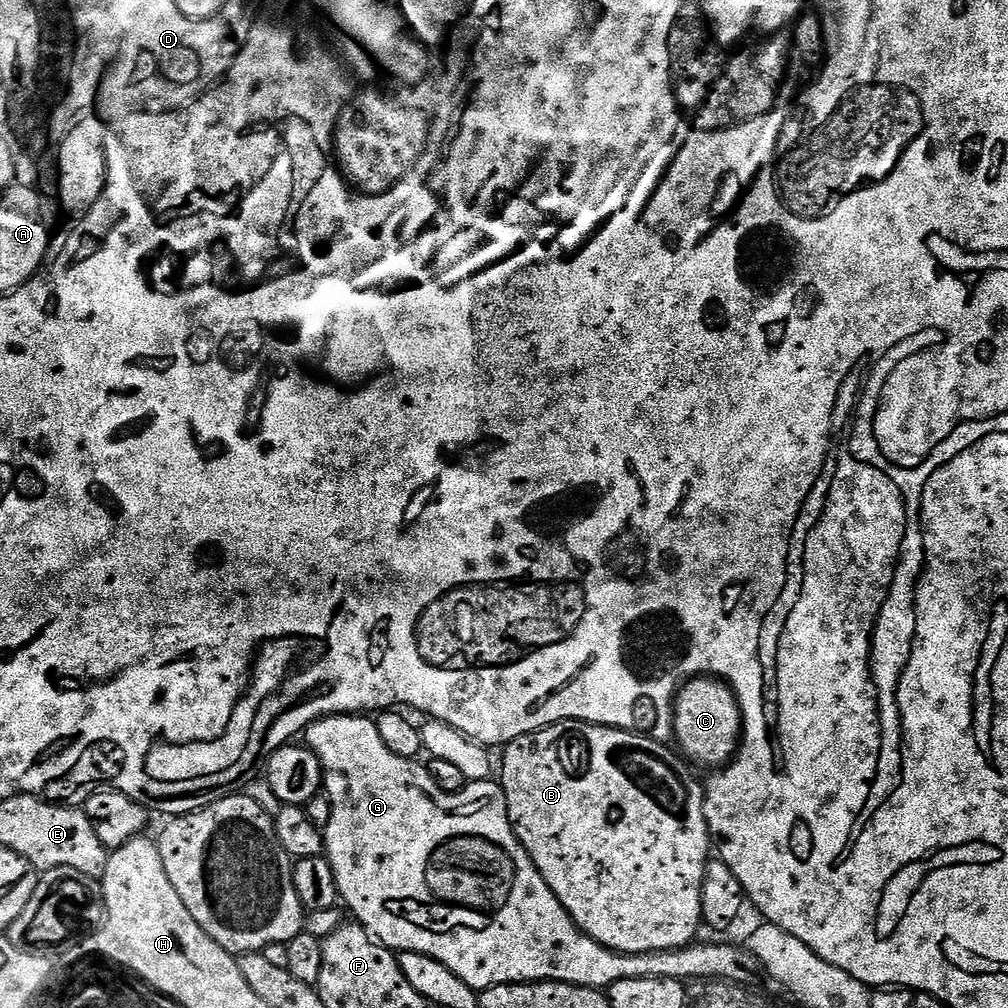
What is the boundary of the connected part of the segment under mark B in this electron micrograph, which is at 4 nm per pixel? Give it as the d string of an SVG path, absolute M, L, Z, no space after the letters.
M599 724L572 726L560 731L545 728L537 736L523 736L521 740L507 745L503 752L504 761L501 764L499 761L498 764L498 783L506 794L508 817L516 837L520 839L521 846L528 852L528 857L532 859L550 890L560 899L572 921L586 935L602 947L609 948L611 952L623 952L625 956L677 952L680 948L689 947L699 937L696 935L702 929L702 882L710 859L708 847L713 847L714 840L708 831L704 813L705 785L701 781L699 784L688 773L689 765L676 752L677 757L668 746L647 735L623 732L616 728L601 728Z

